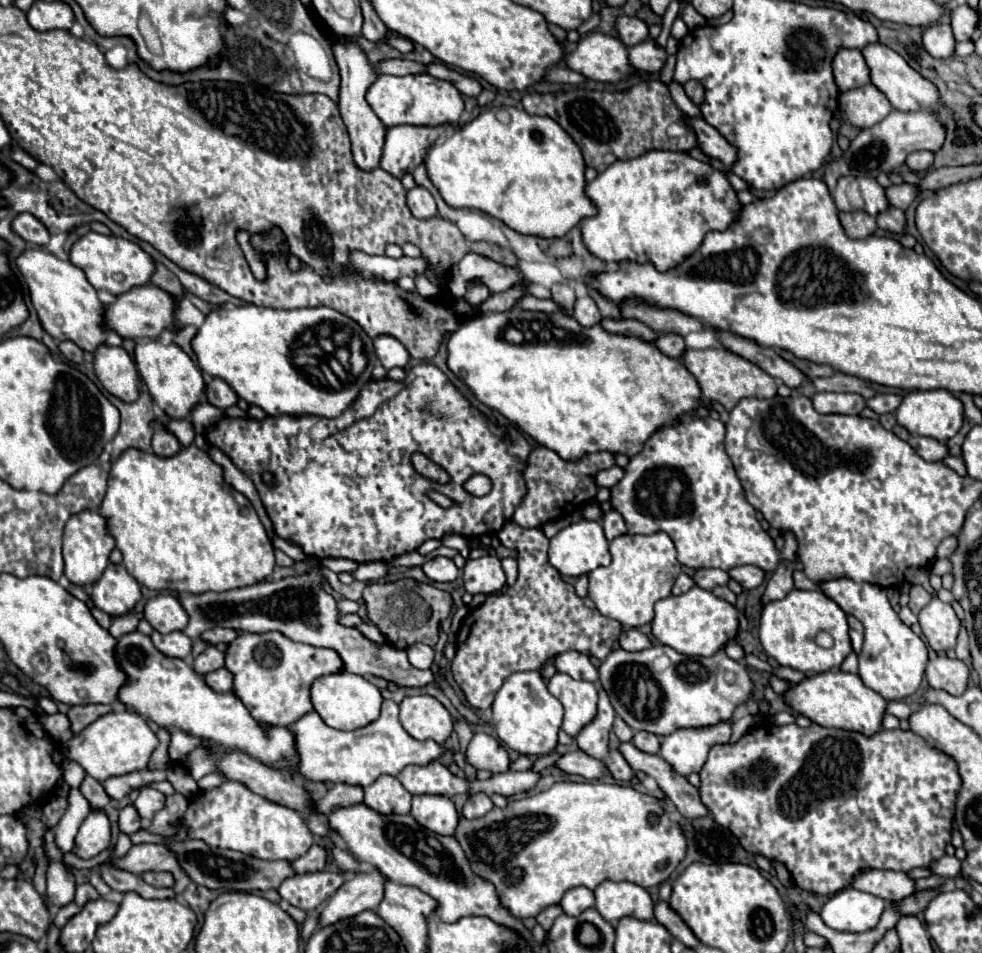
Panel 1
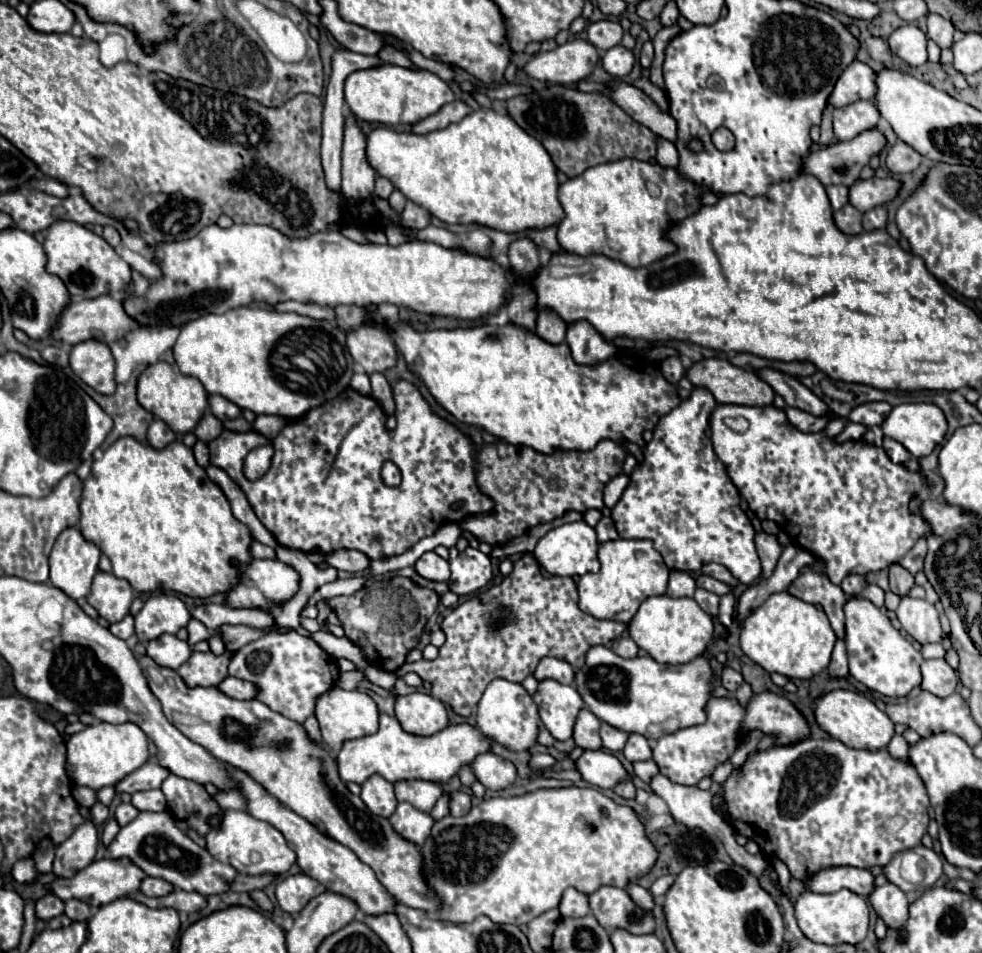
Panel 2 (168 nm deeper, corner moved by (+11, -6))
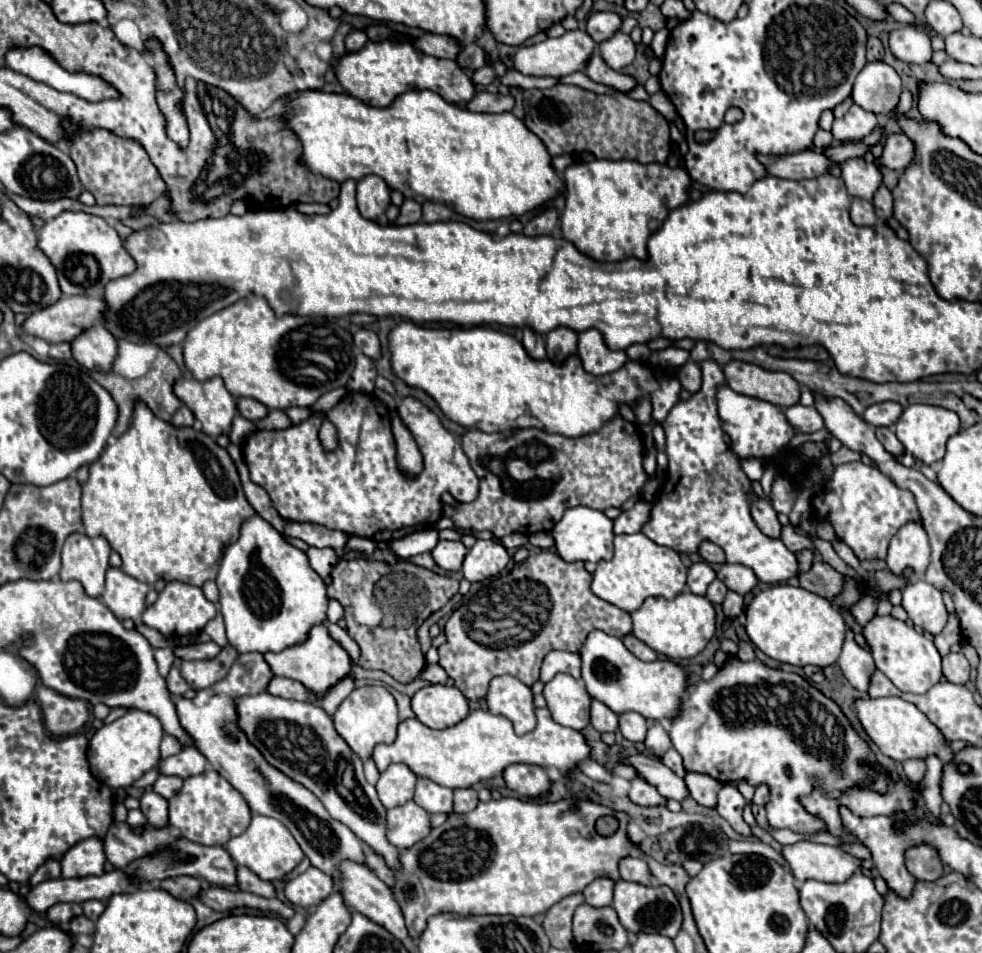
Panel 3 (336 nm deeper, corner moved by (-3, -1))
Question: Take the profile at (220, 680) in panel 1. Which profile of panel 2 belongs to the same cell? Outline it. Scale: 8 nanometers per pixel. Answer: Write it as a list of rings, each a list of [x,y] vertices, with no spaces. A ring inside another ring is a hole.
[[[227,676],[225,682],[221,682],[219,690],[231,698],[237,698],[237,700],[251,700],[251,698],[257,698],[257,694],[259,694],[257,684],[247,682],[247,680],[239,680],[233,676]]]

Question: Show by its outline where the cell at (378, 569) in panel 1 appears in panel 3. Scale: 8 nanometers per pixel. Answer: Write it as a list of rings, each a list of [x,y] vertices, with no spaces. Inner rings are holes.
[[[311,547],[311,549],[307,551],[307,557],[309,557],[311,567],[313,567],[321,577],[329,577],[331,571],[333,571],[333,567],[335,567],[337,561],[339,561],[339,557],[337,557],[337,553],[335,553],[333,549],[315,549],[315,547]]]

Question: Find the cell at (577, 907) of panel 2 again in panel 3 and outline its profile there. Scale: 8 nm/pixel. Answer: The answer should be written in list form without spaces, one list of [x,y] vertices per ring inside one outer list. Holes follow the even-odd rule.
[[[595,879],[593,883],[589,883],[585,889],[583,889],[583,897],[585,897],[585,903],[595,907],[595,909],[601,909],[601,907],[607,907],[611,905],[611,899],[613,899],[613,881],[611,879]]]

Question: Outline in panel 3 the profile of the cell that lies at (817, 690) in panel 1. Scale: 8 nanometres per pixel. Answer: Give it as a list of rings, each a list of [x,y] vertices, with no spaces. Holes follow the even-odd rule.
[[[859,697],[851,707],[857,713],[861,727],[865,729],[869,739],[881,749],[883,755],[895,761],[915,757],[925,759],[927,755],[939,755],[943,761],[949,761],[953,757],[953,751],[945,745],[945,737],[939,733],[939,729],[915,705],[903,701],[901,697]]]

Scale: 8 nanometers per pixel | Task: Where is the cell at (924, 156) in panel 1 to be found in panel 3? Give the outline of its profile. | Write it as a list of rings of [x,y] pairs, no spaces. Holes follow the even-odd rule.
[[[887,135],[885,143],[883,143],[883,159],[881,163],[889,169],[897,169],[903,171],[907,169],[907,165],[915,159],[915,143],[903,135]]]

